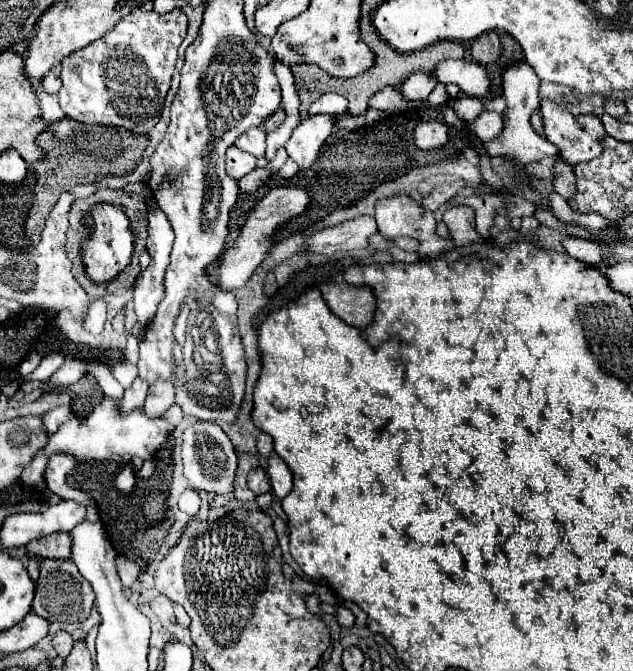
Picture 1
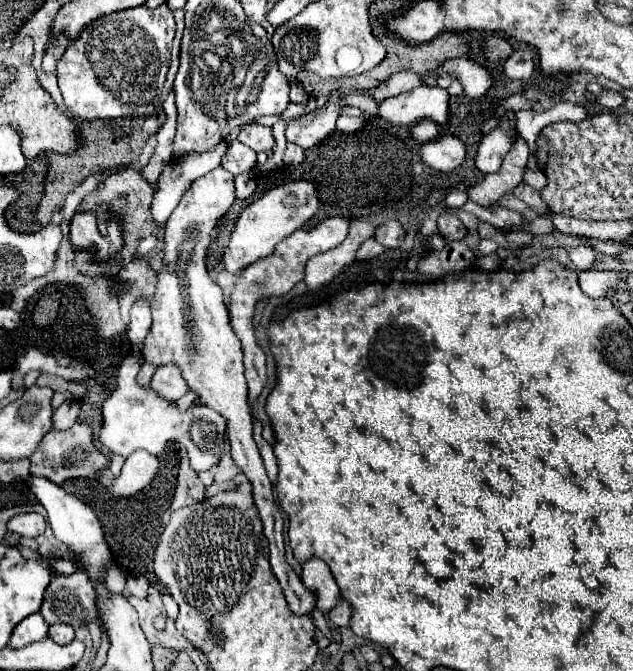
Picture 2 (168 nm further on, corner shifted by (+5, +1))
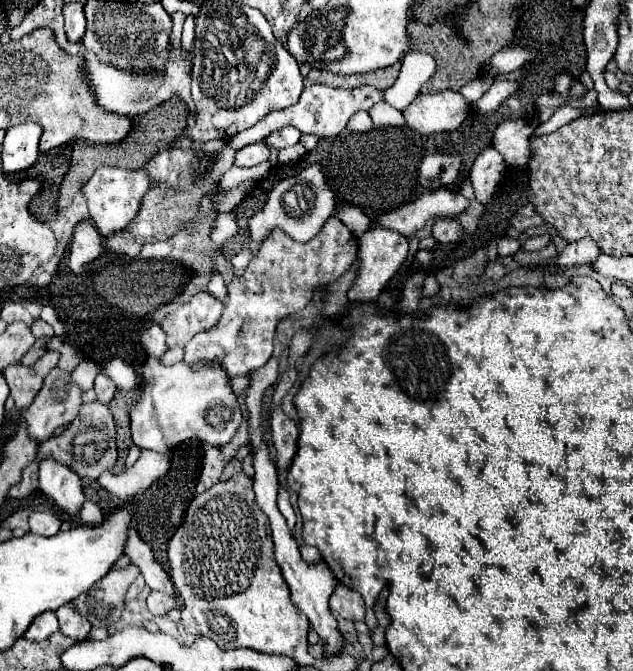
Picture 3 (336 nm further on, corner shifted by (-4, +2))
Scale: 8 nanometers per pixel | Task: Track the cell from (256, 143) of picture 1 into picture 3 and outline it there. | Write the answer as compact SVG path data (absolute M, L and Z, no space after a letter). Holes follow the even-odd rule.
M284 127L284 129L270 133L266 137L266 145L274 147L274 149L284 149L284 147L296 145L298 139L300 139L300 131L296 131L296 127Z

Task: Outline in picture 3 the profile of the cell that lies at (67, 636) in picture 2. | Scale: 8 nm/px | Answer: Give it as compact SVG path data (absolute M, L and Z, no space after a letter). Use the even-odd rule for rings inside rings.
M70 605L56 609L56 615L60 621L60 633L64 633L66 637L72 637L74 641L82 641L88 637L90 623L80 613L76 613Z

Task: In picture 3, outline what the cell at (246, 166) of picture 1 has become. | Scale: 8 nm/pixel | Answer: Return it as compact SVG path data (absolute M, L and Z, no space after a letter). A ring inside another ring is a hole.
M252 143L252 145L246 145L240 151L236 151L234 165L236 167L254 167L262 161L268 161L268 157L270 157L270 149L264 143Z

